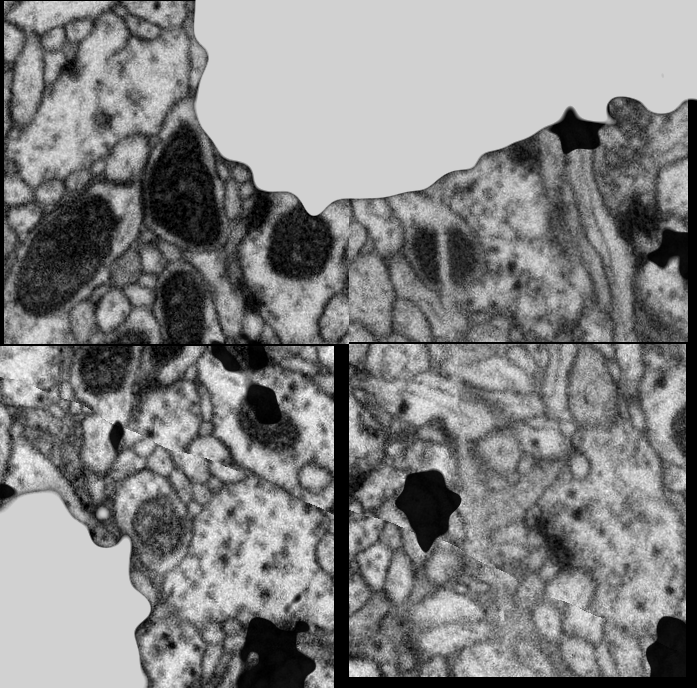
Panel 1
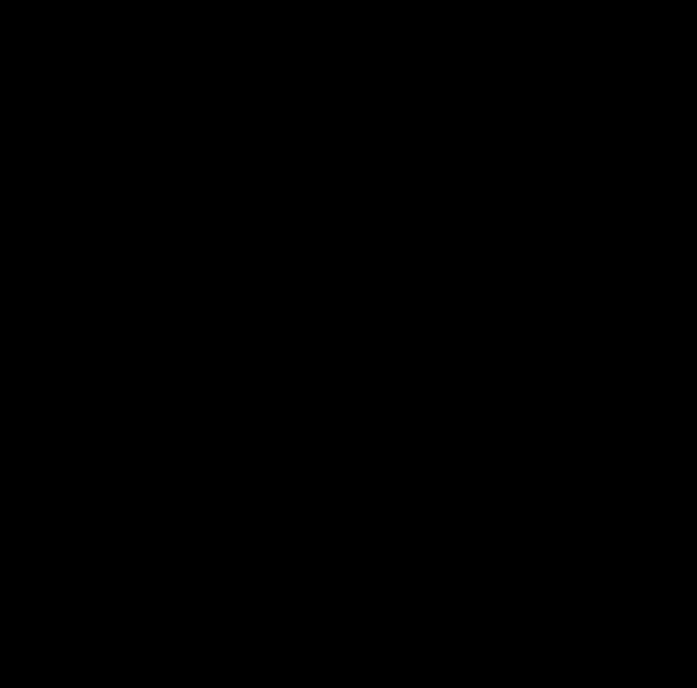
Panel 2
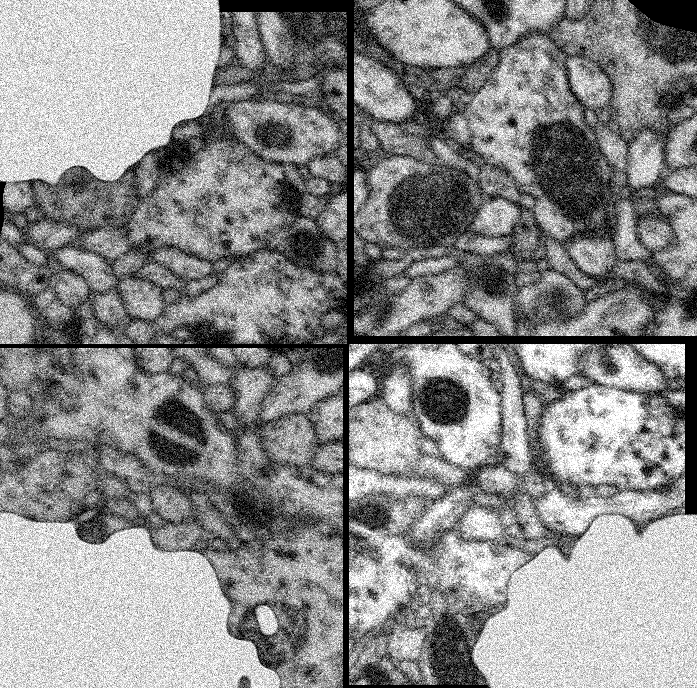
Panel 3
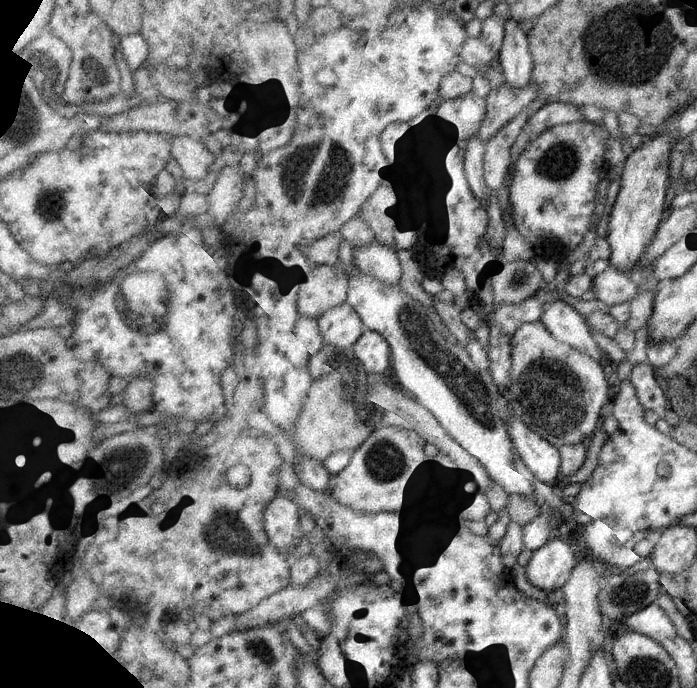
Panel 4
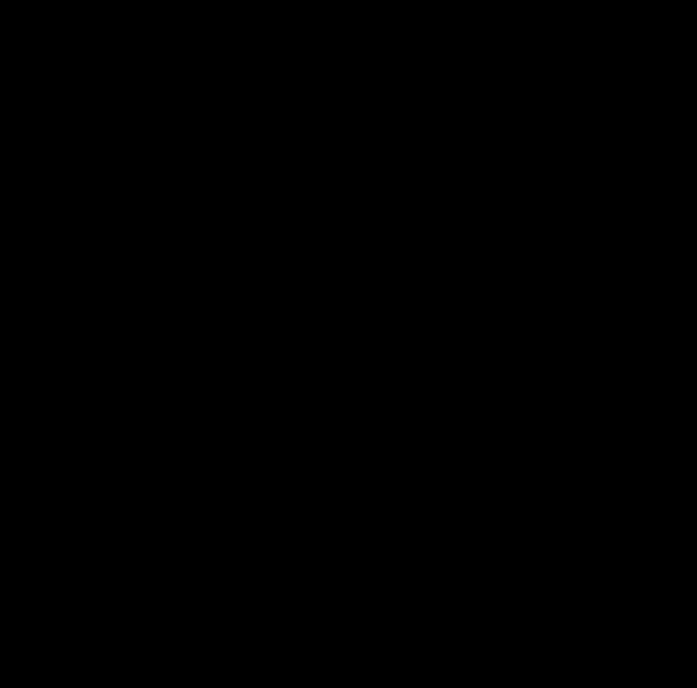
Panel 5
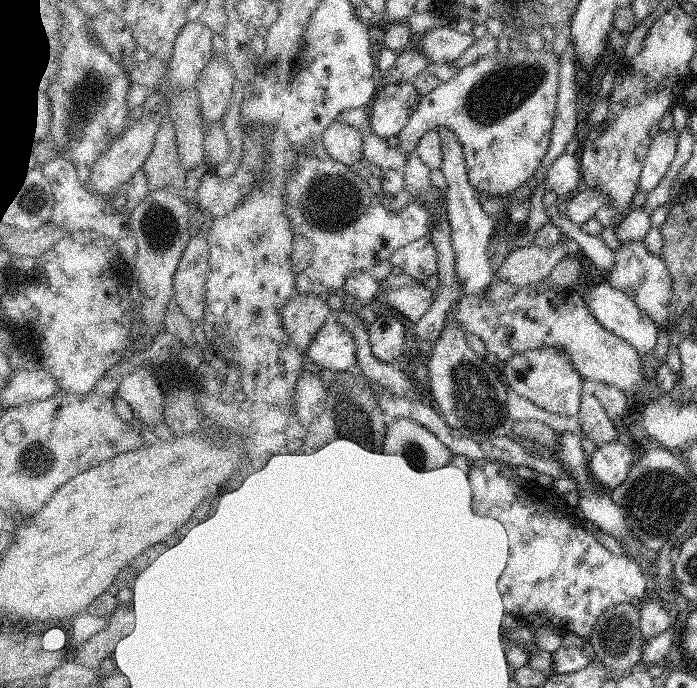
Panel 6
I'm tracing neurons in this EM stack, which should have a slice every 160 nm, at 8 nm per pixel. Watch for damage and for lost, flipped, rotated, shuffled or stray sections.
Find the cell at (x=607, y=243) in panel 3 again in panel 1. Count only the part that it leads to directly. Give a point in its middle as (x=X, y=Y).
(x=124, y=162)

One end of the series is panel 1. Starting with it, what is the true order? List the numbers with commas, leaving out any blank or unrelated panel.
1, 3, 4, 6

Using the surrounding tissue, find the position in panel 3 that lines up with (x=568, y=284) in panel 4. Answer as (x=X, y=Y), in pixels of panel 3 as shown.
(x=313, y=201)

